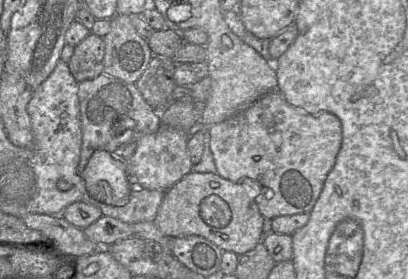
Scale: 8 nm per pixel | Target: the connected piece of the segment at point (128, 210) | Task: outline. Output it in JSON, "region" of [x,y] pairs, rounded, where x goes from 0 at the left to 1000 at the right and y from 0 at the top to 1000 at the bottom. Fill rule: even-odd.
{"region":[[[341,659],[319,663],[319,703],[306,735],[270,735],[235,717],[255,774],[287,781],[326,803],[348,792],[377,792],[407,685],[363,681]]]}

